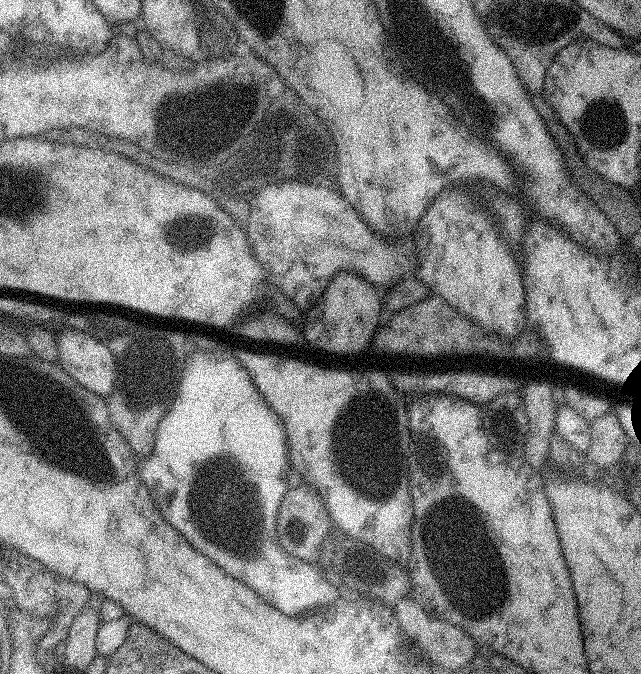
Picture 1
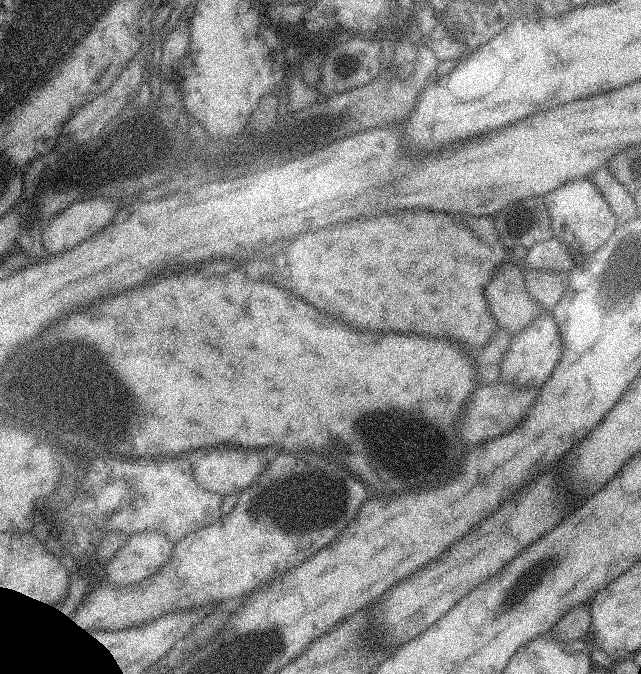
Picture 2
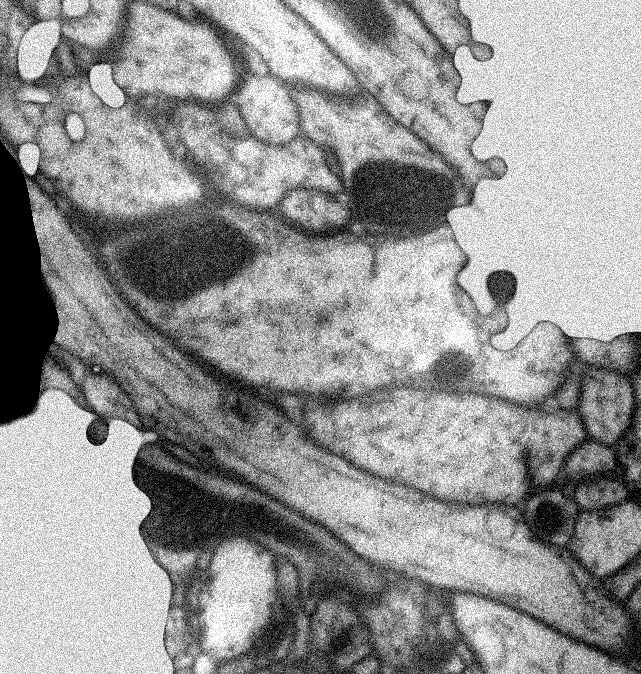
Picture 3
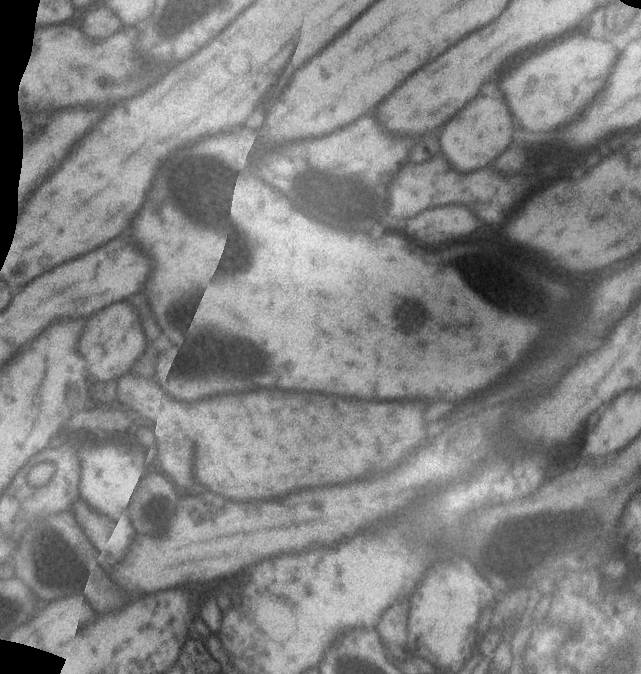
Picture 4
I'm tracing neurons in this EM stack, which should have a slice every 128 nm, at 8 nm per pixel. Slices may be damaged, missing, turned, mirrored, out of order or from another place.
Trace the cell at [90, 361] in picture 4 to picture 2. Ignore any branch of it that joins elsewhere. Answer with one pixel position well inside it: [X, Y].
[533, 355]

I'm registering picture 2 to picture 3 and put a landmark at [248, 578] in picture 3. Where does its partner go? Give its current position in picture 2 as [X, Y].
[232, 95]

